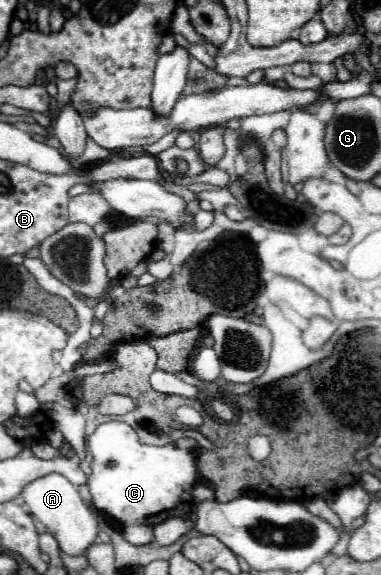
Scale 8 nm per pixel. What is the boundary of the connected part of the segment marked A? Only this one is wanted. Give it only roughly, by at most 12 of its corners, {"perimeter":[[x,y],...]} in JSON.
{"perimeter":[[65,476],[21,490],[25,510],[59,548],[85,554],[97,518]]}

